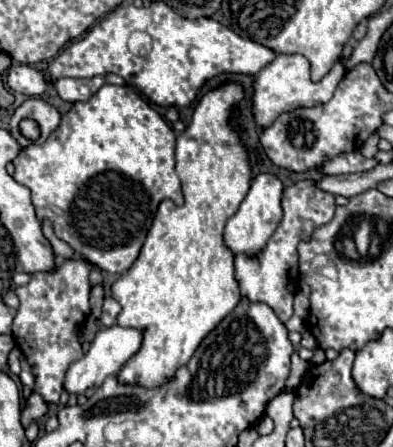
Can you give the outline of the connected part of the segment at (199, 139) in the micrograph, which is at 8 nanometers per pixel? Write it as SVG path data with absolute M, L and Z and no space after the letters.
M227 83L215 91L209 91L199 101L191 125L181 133L175 145L175 171L181 181L185 203L175 205L170 200L163 200L153 225L147 233L147 239L141 247L137 261L131 265L127 273L123 273L113 285L111 295L119 301L121 313L117 315L117 323L121 327L135 327L143 333L141 349L121 367L117 373L117 381L121 385L141 385L147 389L155 389L173 381L179 367L187 365L201 341L235 309L241 301L239 285L235 285L233 275L233 253L223 245L223 227L229 217L233 217L247 195L251 169L249 169L249 153L239 141L237 131L229 125L229 117L233 115L233 105L243 97L243 89L237 83Z

